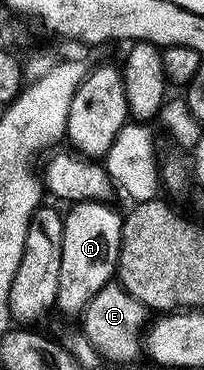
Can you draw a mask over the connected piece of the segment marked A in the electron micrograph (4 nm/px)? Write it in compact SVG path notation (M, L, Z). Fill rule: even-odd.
M79 203L65 215L63 273L59 277L56 310L69 319L80 320L91 301L118 274L125 221L122 212L111 208L109 203Z

